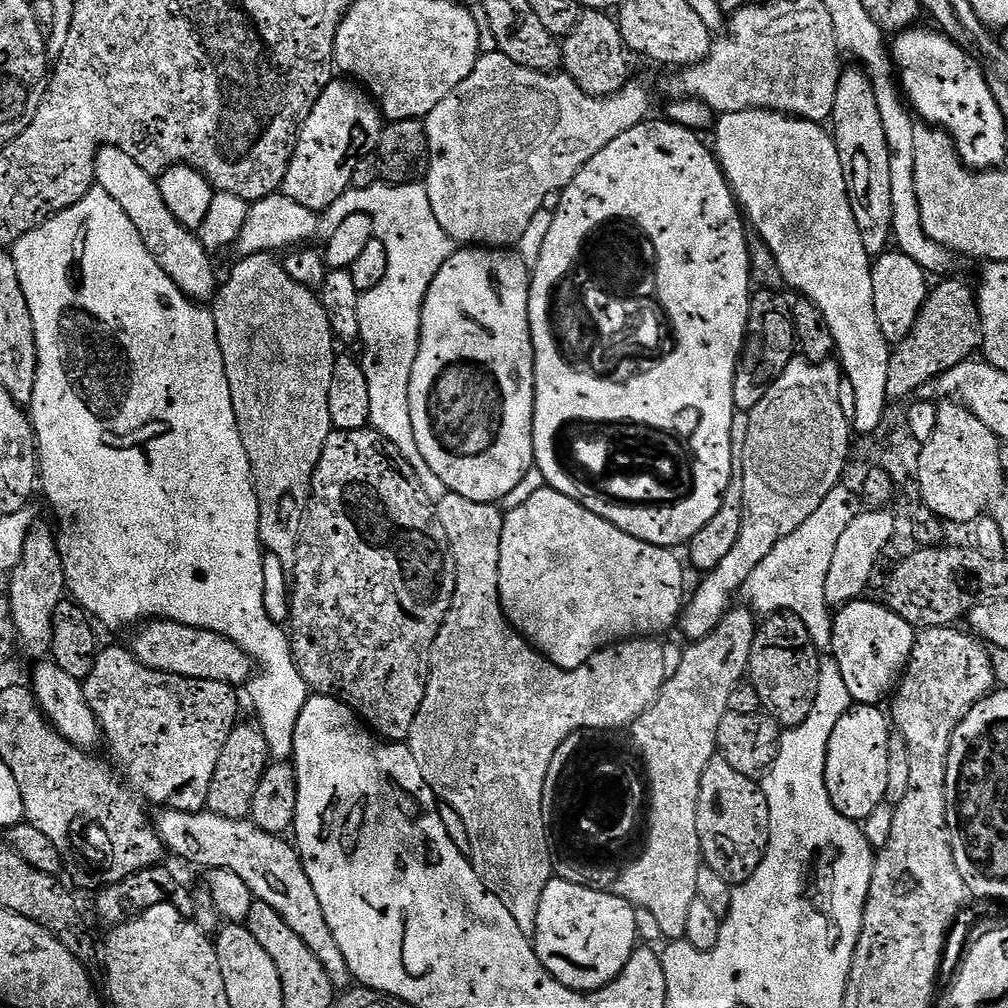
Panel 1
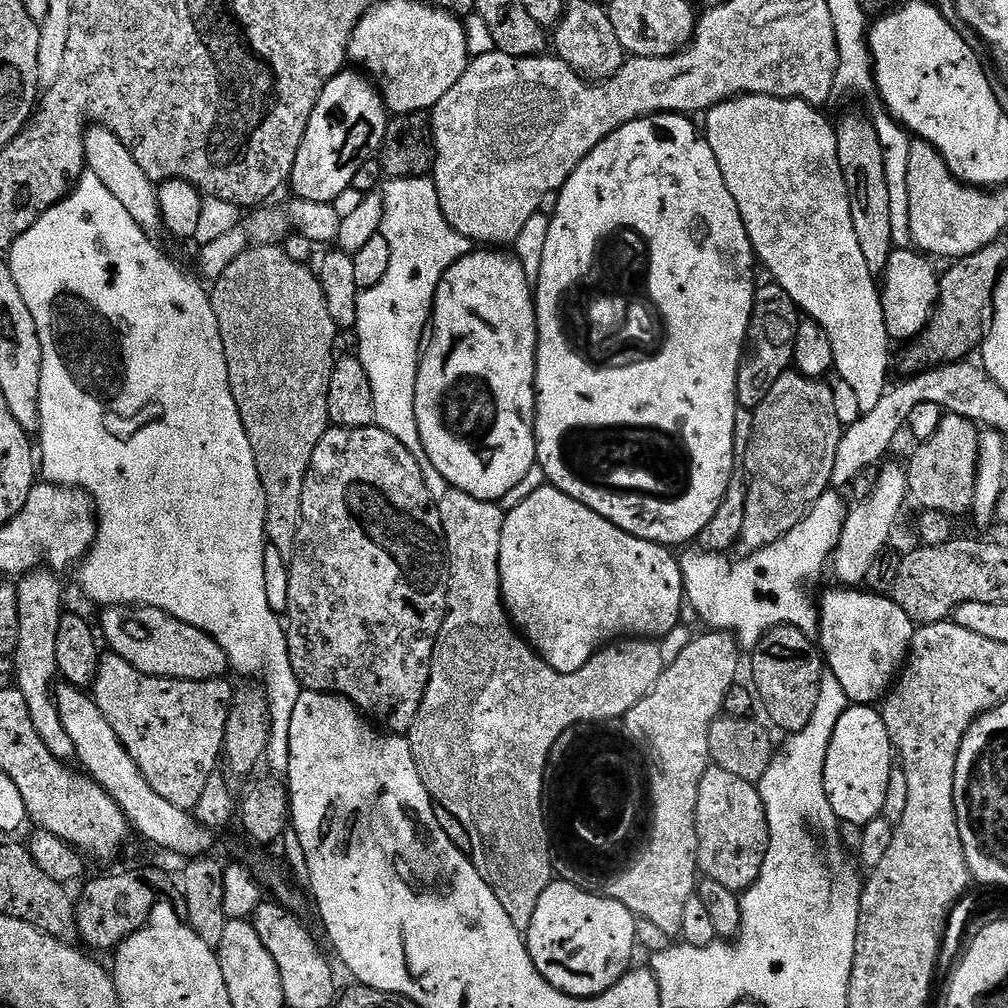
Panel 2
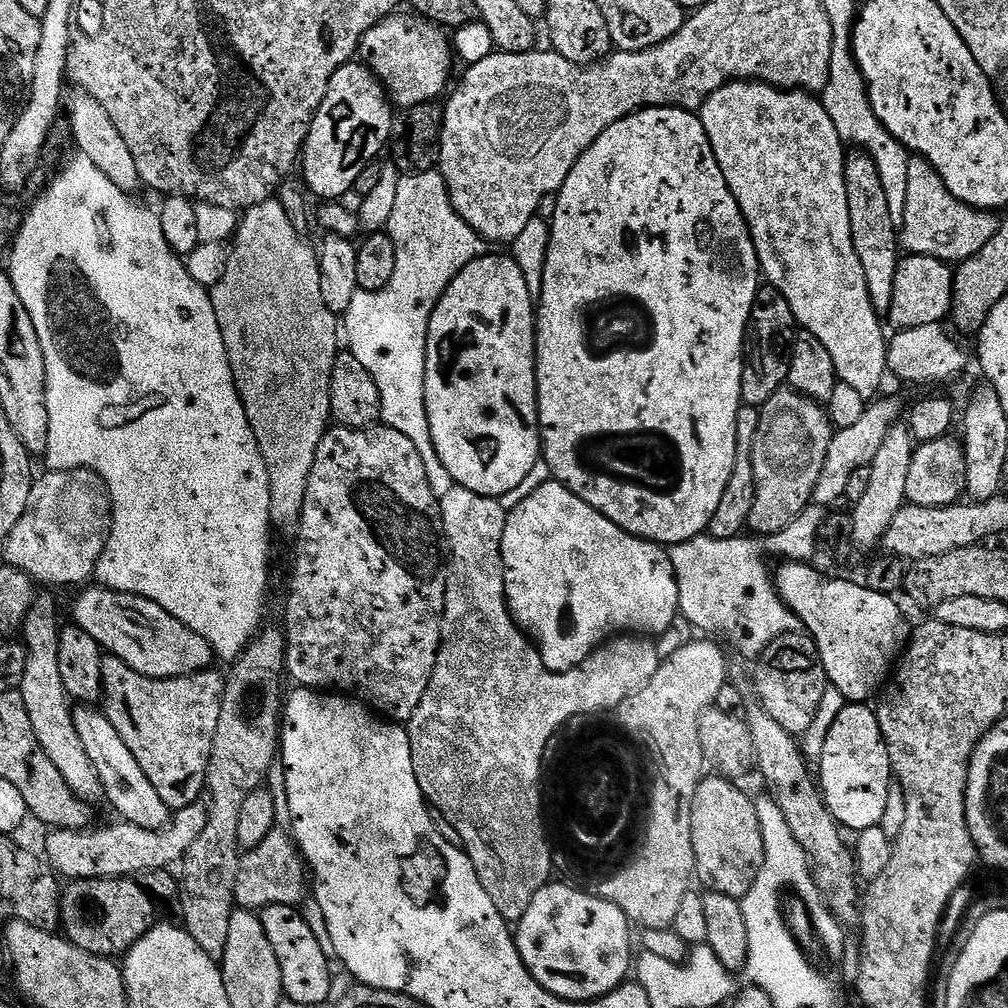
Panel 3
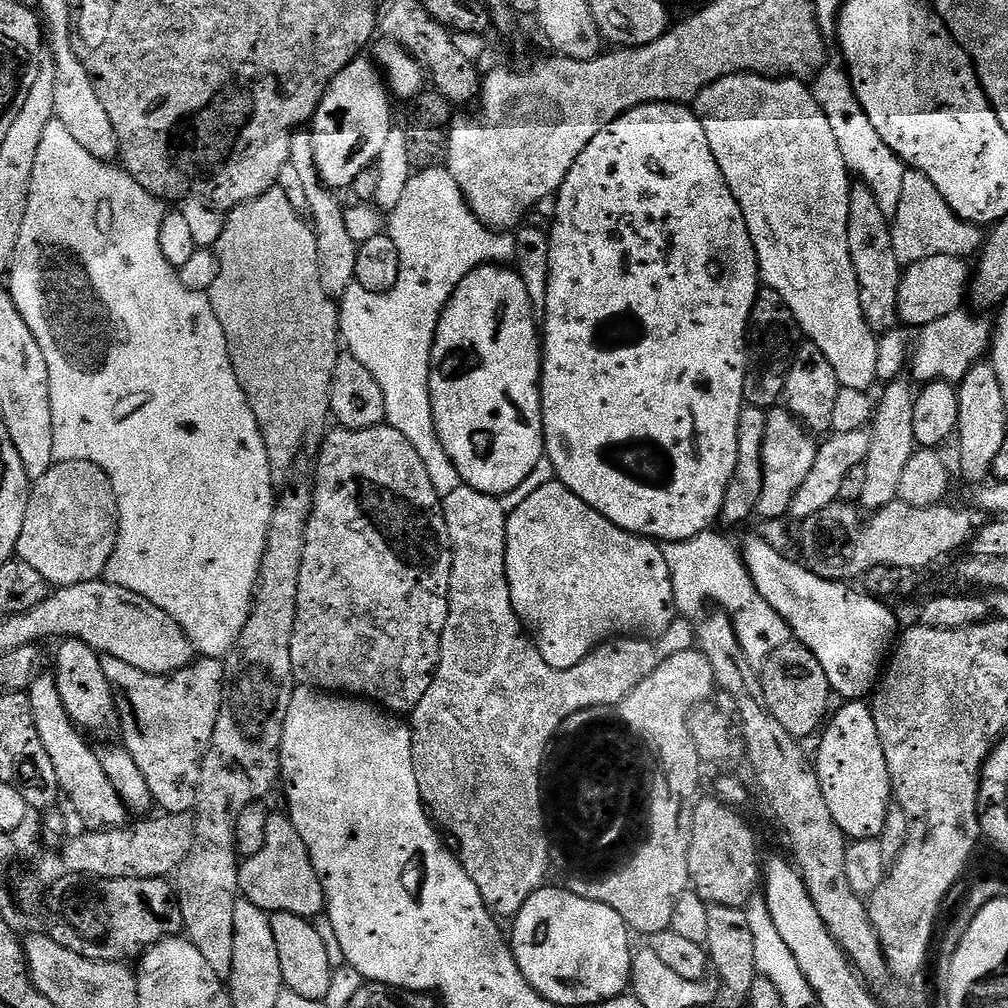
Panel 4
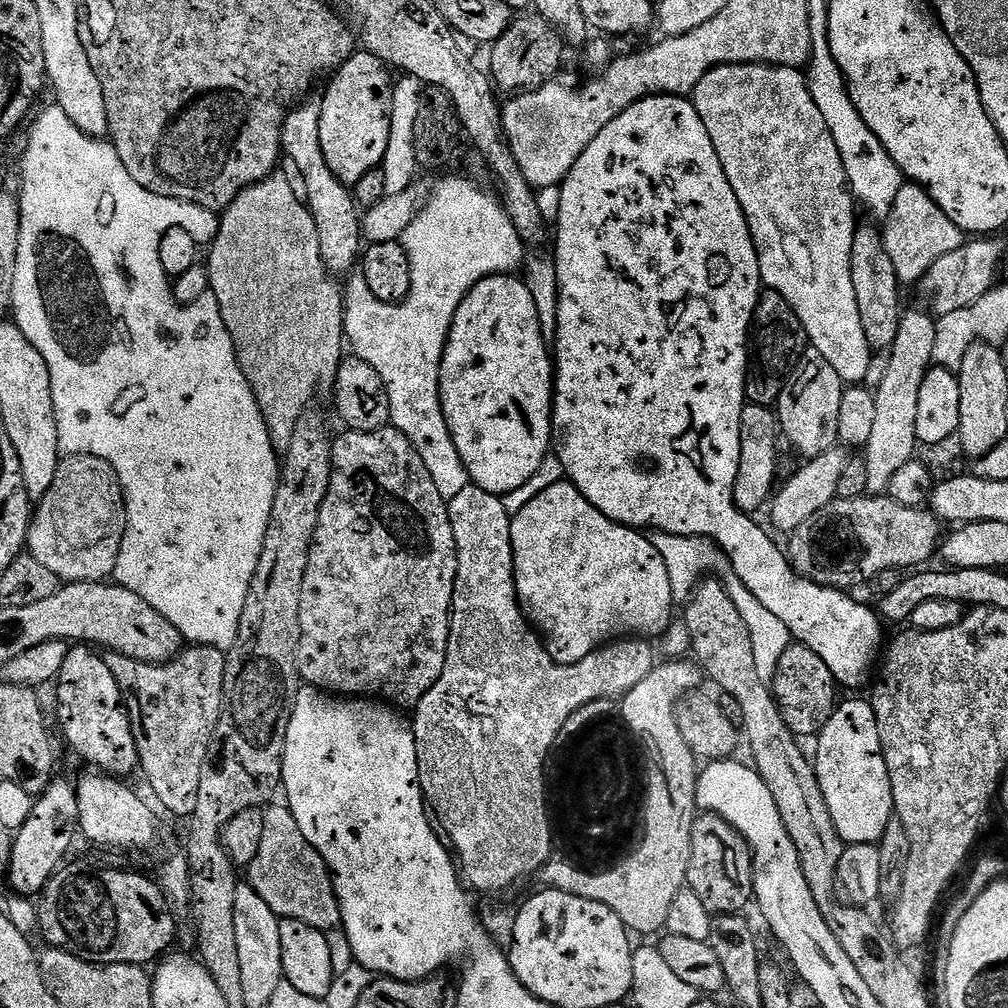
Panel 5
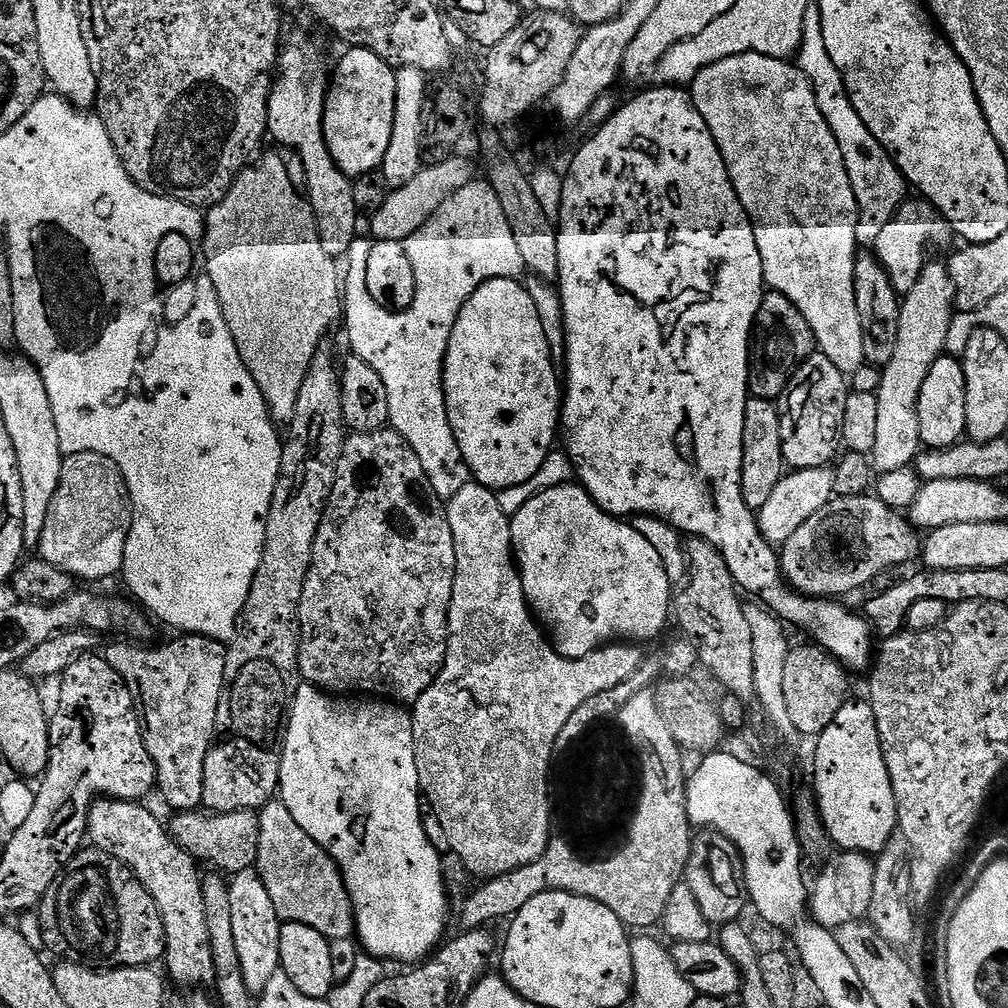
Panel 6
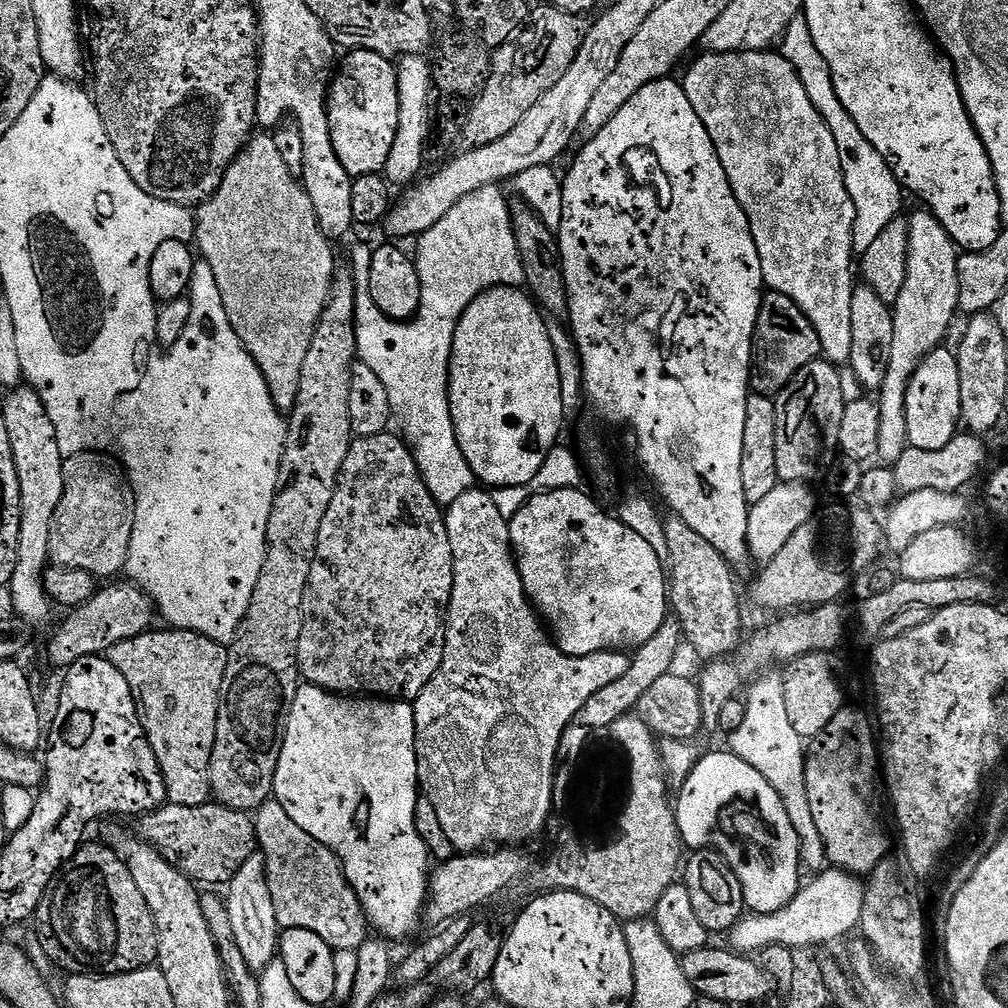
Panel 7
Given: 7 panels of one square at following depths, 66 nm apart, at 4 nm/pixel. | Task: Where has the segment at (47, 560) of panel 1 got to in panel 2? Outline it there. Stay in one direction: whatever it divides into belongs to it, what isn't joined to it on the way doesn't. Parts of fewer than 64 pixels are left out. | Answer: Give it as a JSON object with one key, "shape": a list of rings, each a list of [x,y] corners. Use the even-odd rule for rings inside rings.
{"shape":[[[52,570],[27,572],[19,577],[18,590],[18,646],[14,663],[16,678],[14,686],[26,698],[26,708],[30,710],[30,722],[46,748],[57,758],[68,762],[76,755],[74,741],[66,734],[62,718],[58,716],[54,685],[58,680],[58,622],[64,617],[64,584]]]}

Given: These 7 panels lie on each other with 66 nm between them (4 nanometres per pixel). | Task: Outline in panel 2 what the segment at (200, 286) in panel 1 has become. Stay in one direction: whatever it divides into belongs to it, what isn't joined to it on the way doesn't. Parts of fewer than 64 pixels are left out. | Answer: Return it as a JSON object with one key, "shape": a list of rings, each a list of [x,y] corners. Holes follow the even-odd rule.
{"shape":[[[92,126],[85,131],[84,158],[87,171],[93,172],[101,180],[102,186],[106,186],[106,190],[110,190],[110,194],[114,194],[114,198],[118,198],[118,202],[126,206],[126,214],[134,218],[134,222],[142,231],[149,234],[161,231],[160,207],[156,197],[157,185],[150,178],[146,178],[142,166],[134,162],[134,154],[130,154],[130,150],[122,146],[122,142],[111,130]]]}

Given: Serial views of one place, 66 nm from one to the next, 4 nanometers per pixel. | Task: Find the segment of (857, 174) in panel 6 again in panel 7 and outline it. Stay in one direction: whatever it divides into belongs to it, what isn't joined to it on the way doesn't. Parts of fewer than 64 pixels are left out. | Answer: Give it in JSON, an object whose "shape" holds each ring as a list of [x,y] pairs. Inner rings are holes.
{"shape":[[[801,14],[790,22],[782,37],[782,54],[794,66],[798,78],[802,78],[802,86],[806,86],[806,94],[810,94],[810,102],[814,102],[814,110],[822,114],[826,126],[830,126],[830,134],[834,134],[834,143],[838,145],[838,158],[842,158],[842,178],[846,178],[846,190],[850,190],[850,199],[854,202],[856,217],[854,218],[854,234],[852,235],[852,251],[862,254],[870,250],[870,245],[900,215],[900,195],[902,189],[896,176],[890,170],[886,158],[870,146],[866,134],[858,130],[858,122],[850,118],[846,106],[838,102],[838,90],[834,90],[834,78],[822,58],[818,54],[818,46],[814,46],[814,38],[810,35],[810,26]]]}

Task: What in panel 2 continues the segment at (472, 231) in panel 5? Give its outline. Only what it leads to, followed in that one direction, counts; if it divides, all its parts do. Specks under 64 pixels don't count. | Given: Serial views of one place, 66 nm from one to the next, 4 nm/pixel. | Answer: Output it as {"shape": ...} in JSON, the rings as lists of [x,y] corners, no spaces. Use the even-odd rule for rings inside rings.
{"shape":[[[413,175],[407,180],[389,179],[385,184],[380,235],[390,242],[390,270],[386,270],[386,278],[382,278],[378,286],[361,291],[354,335],[360,347],[360,361],[374,390],[375,427],[386,430],[386,434],[394,434],[394,438],[414,454],[422,470],[422,479],[426,481],[426,490],[430,490],[432,499],[438,502],[450,489],[446,478],[434,470],[426,446],[422,446],[414,412],[414,390],[418,382],[422,341],[430,328],[438,286],[446,270],[470,254],[474,244],[446,222],[432,179]]]}

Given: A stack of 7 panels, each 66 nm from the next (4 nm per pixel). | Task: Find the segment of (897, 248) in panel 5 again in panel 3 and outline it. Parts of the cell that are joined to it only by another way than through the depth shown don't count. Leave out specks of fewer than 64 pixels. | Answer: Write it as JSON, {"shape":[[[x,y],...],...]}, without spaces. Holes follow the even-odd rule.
{"shape":[[[913,155],[906,166],[906,210],[898,225],[900,246],[905,253],[947,260],[955,266],[970,258],[990,242],[996,232],[997,217],[971,208],[946,190],[942,178],[922,157]]]}

